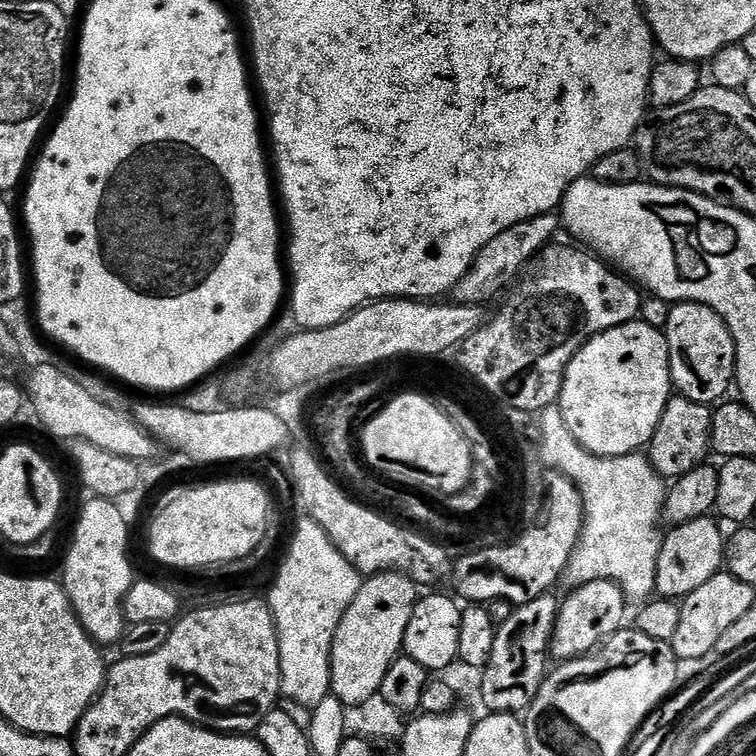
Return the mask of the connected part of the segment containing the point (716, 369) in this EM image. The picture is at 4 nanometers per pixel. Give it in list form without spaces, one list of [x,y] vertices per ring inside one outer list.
[[[672,304],[670,318],[662,331],[668,340],[675,391],[699,404],[712,406],[723,401],[736,378],[736,343],[724,319],[705,304]]]

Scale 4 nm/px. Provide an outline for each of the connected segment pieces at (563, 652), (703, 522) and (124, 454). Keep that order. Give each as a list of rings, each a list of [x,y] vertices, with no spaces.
[[[595,580],[567,594],[568,601],[563,601],[550,649],[551,655],[555,659],[557,656],[557,661],[560,662],[577,660],[600,647],[615,632],[621,631],[625,627],[624,611],[630,608],[629,601],[624,599],[623,590],[609,580]]]
[[[703,516],[694,518],[694,522],[669,527],[663,533],[656,571],[655,595],[657,597],[679,602],[684,597],[694,594],[698,586],[710,582],[714,574],[722,571],[725,567],[726,532],[723,532],[719,526],[721,527],[712,516]]]
[[[55,363],[38,366],[26,383],[30,404],[36,407],[36,416],[44,423],[44,428],[60,440],[75,442],[85,440],[118,458],[135,462],[151,462],[157,459],[157,441],[141,428],[128,412],[111,408],[104,400],[99,400],[92,392],[87,392],[72,376],[67,376]]]

